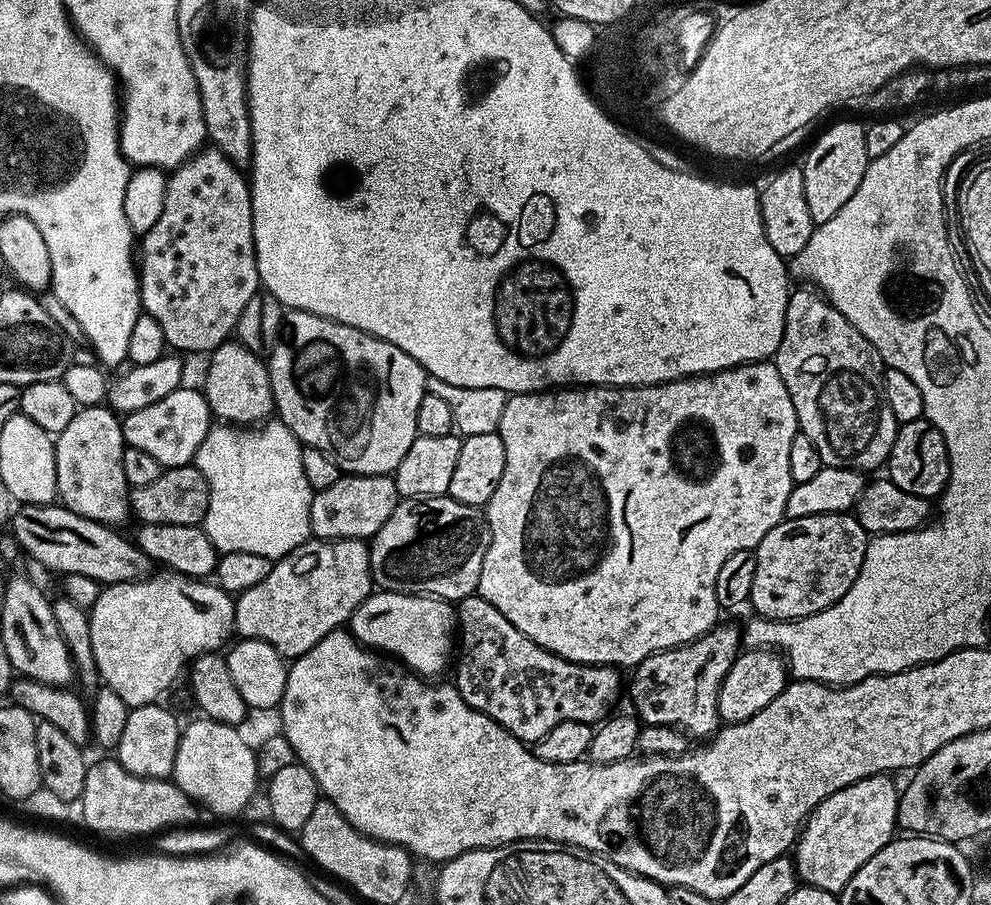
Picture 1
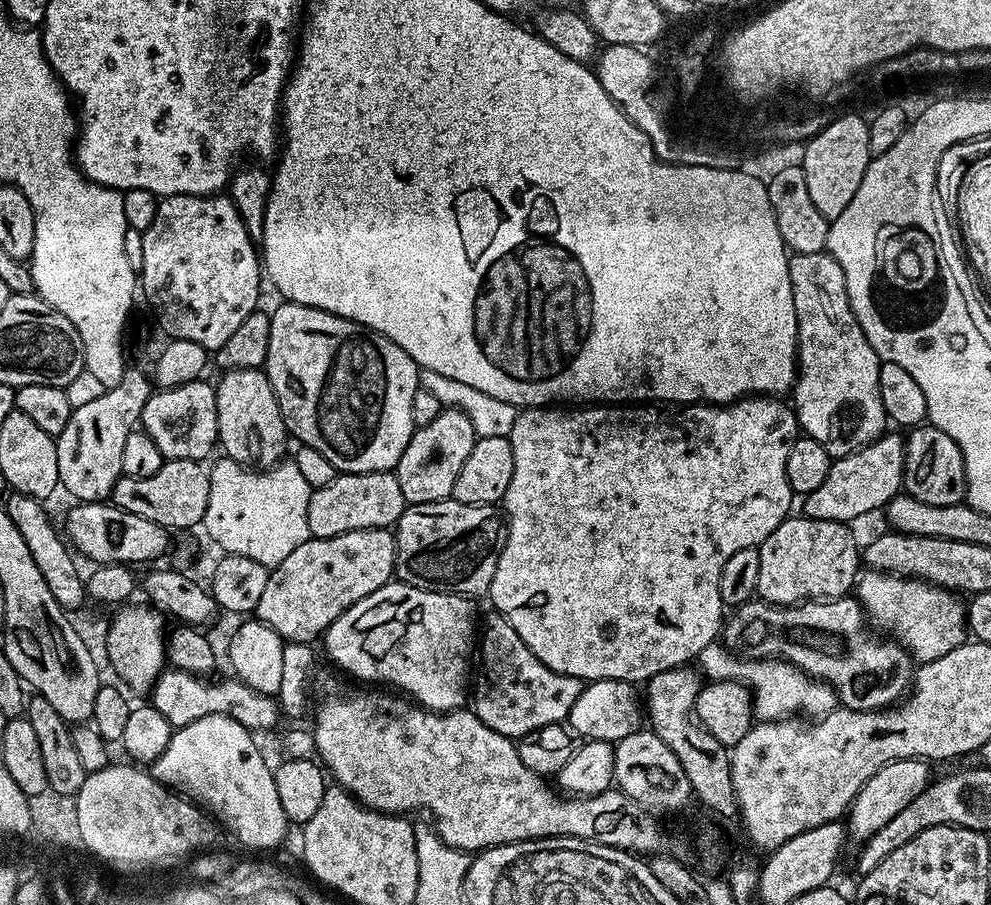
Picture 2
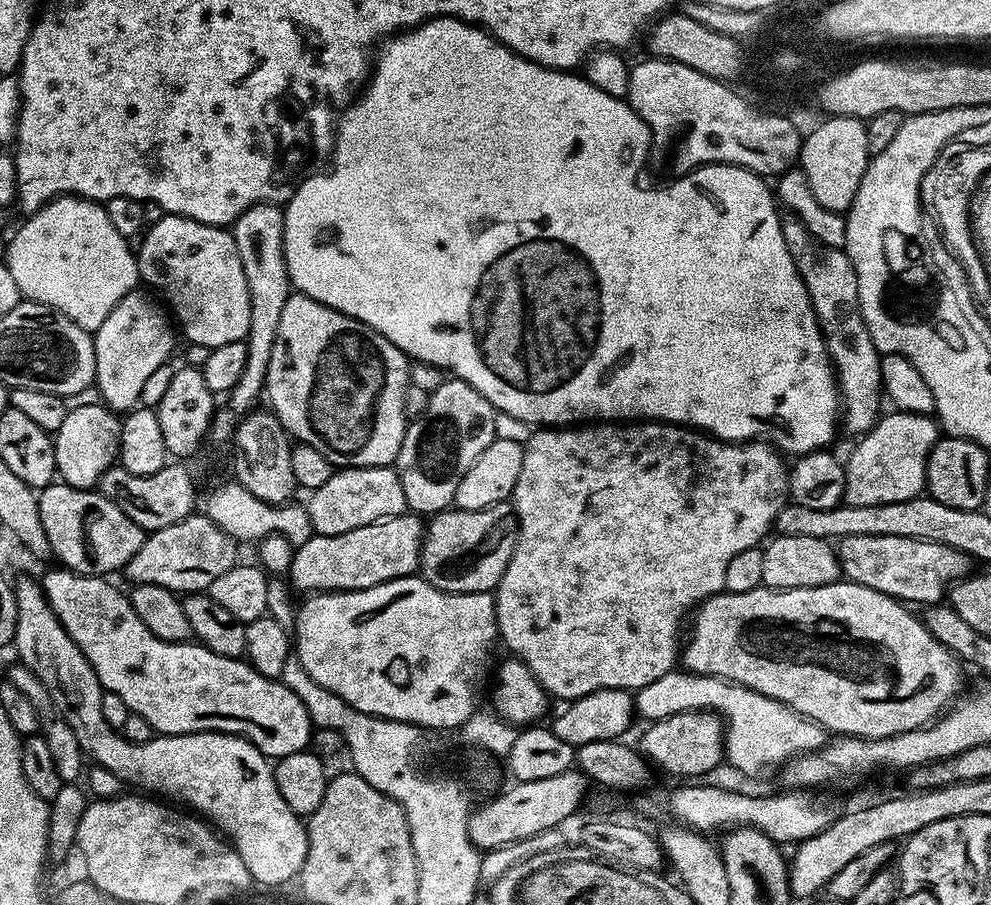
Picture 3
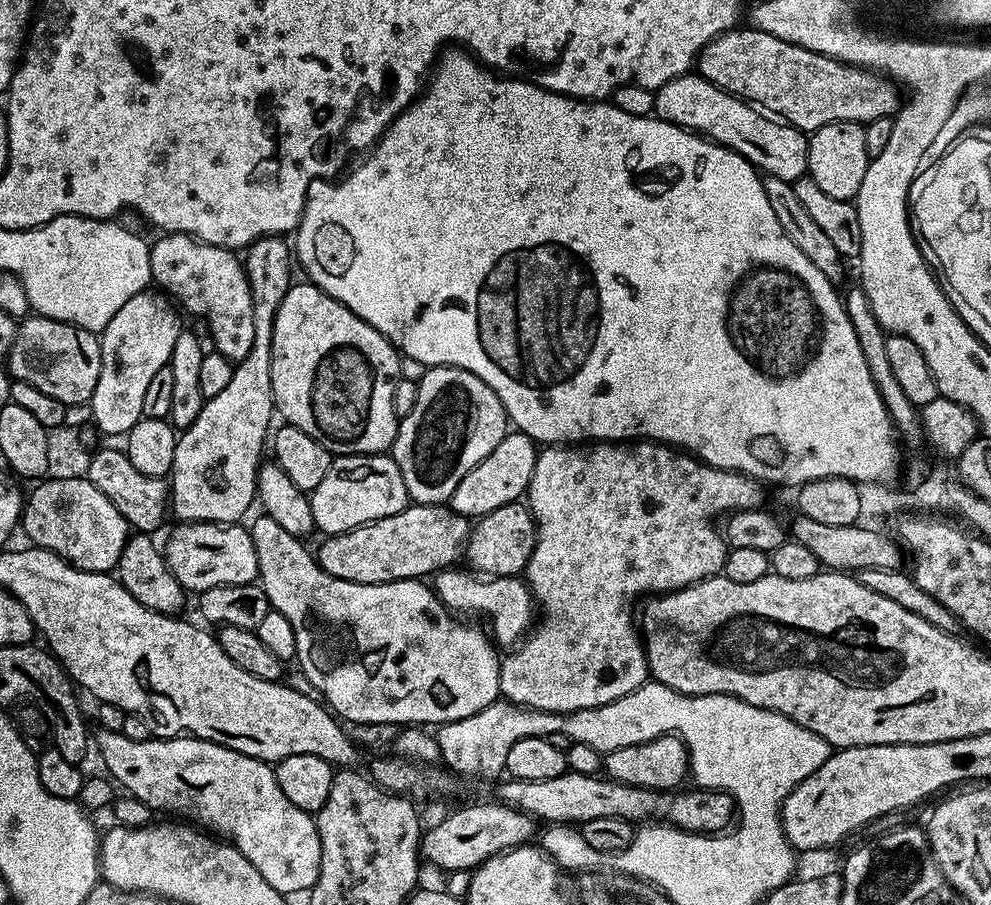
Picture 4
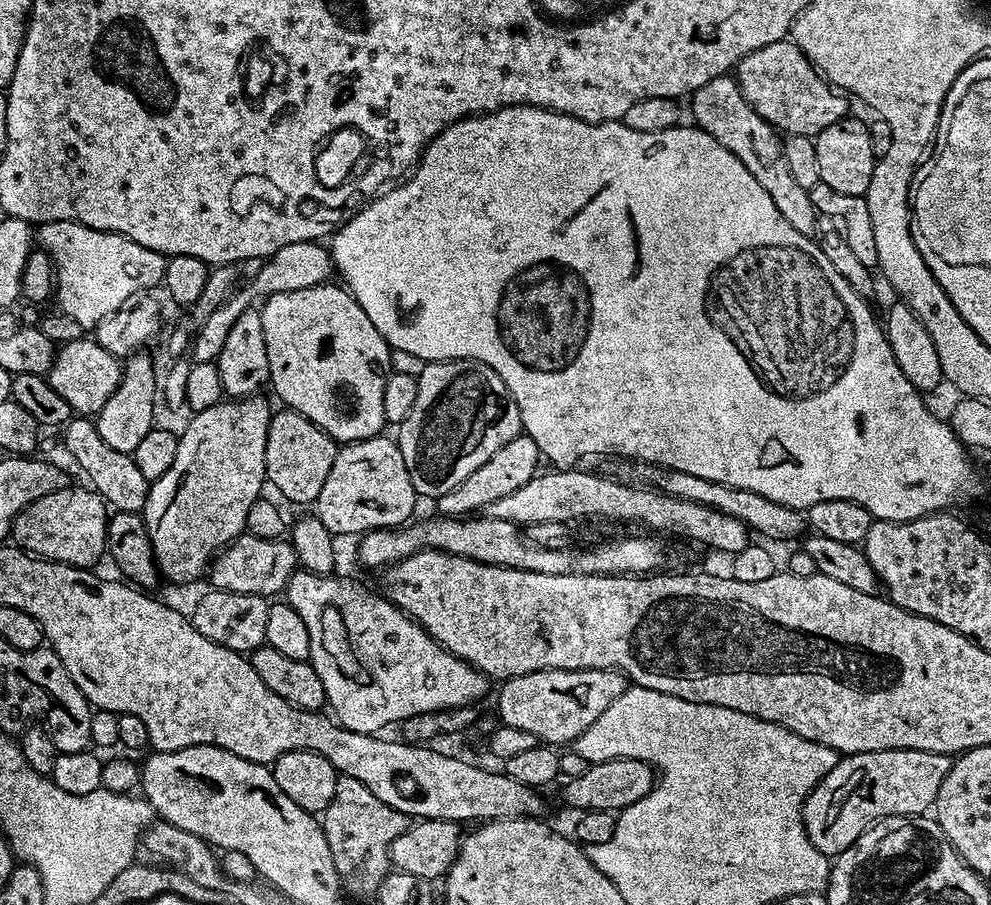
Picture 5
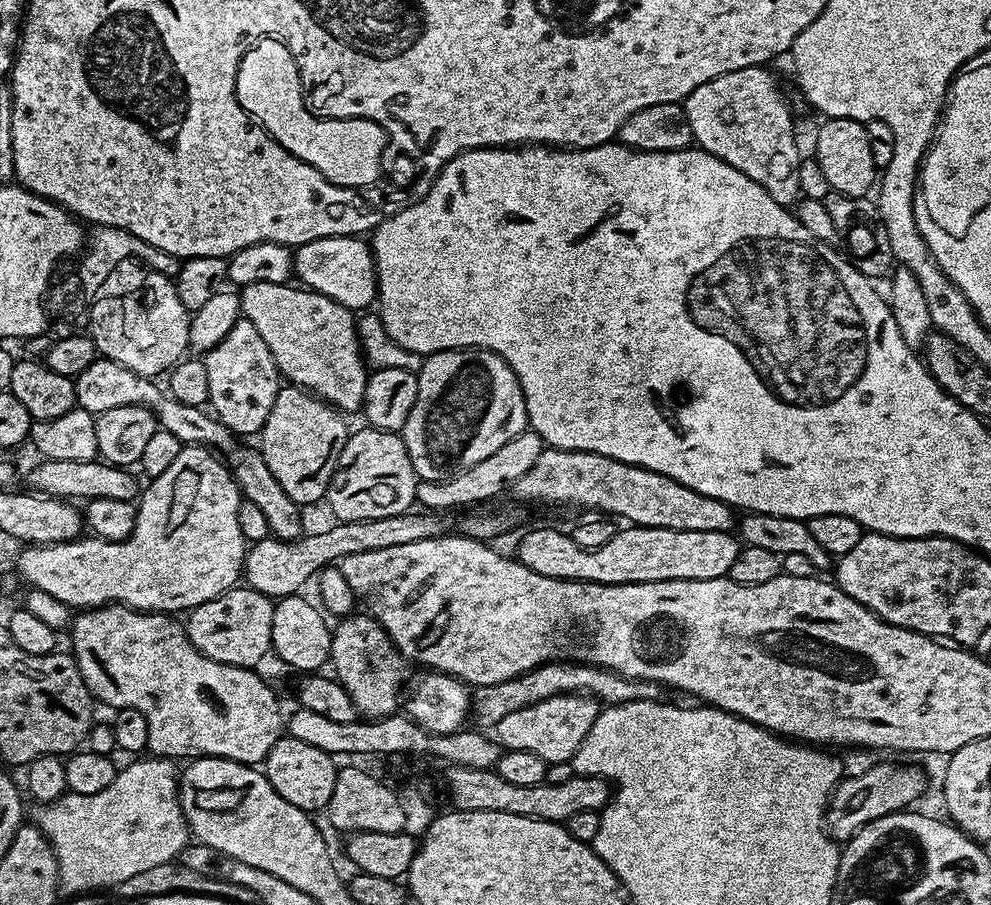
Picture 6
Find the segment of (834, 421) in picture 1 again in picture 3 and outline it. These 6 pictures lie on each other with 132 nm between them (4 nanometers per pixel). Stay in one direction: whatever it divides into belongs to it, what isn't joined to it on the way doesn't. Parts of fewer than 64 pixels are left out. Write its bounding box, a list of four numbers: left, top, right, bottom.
[781,214,882,438]

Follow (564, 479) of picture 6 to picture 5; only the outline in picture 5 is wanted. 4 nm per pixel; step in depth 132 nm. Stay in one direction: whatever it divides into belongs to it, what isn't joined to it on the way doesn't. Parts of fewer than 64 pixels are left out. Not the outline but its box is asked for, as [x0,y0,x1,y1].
[651,470,806,540]

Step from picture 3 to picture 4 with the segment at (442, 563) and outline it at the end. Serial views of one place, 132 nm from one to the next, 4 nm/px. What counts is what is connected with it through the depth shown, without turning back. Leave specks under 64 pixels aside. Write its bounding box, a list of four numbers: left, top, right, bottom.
[466,502,536,577]

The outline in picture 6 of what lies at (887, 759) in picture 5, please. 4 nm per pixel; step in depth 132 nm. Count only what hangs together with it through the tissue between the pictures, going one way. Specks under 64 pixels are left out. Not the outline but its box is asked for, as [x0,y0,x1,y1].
[826,764,924,842]

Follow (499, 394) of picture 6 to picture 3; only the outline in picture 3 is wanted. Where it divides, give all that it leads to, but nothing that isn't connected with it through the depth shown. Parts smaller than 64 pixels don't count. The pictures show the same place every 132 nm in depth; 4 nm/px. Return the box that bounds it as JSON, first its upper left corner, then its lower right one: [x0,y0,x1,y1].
[394,378,496,514]

